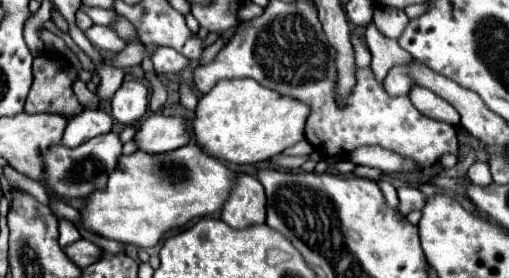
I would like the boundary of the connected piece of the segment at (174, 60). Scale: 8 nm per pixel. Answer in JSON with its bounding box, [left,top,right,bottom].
[152,47,188,75]

